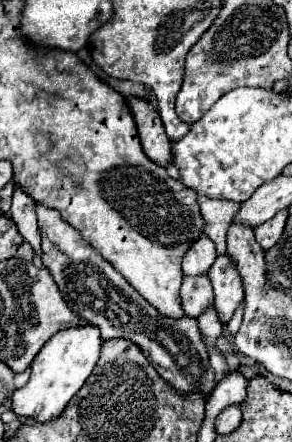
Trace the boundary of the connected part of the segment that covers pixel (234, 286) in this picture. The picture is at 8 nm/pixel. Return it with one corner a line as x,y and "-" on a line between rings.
222,253
216,257
216,263
212,265
208,277
214,287
214,305
216,305
218,317
222,323
228,323
234,309
244,299
242,277
238,275
236,265
228,253

